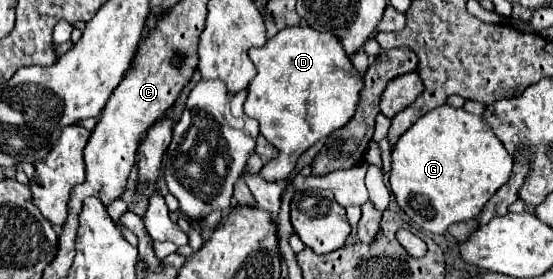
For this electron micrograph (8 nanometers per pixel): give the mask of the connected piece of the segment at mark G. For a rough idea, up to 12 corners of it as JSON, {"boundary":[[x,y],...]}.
{"boundary":[[440,106],[400,136],[414,226],[478,216],[510,174],[482,116]]}

